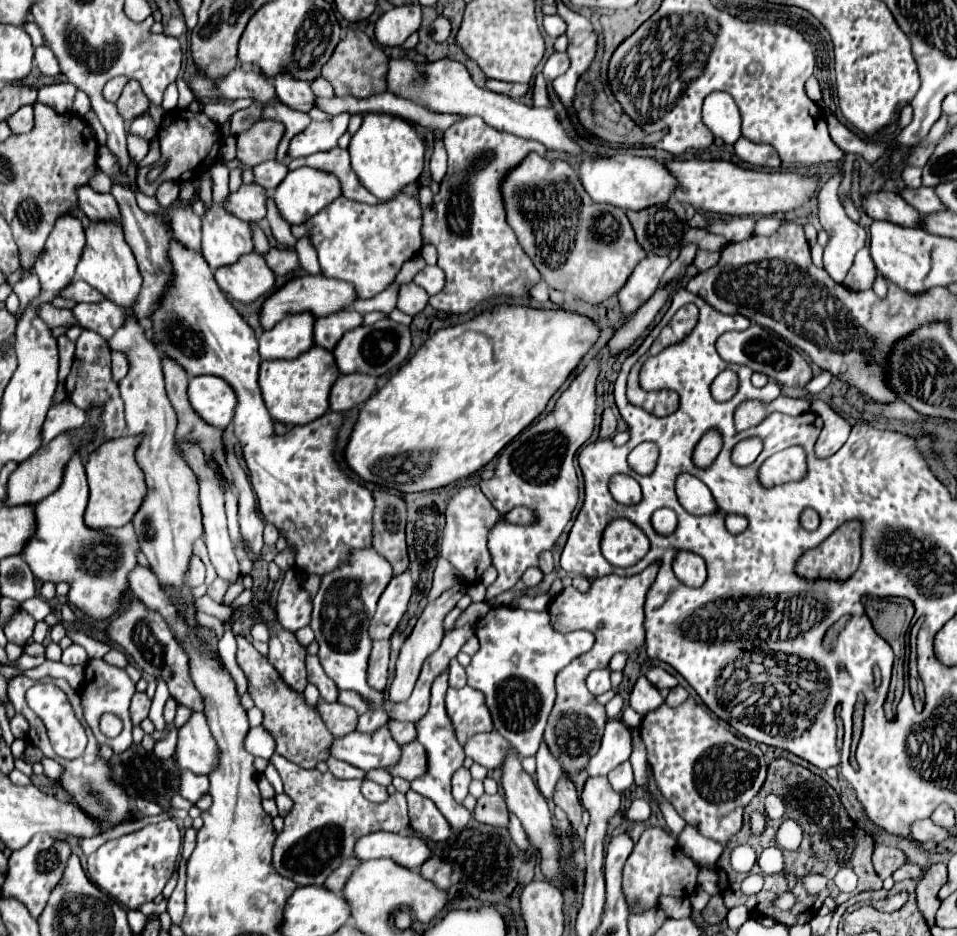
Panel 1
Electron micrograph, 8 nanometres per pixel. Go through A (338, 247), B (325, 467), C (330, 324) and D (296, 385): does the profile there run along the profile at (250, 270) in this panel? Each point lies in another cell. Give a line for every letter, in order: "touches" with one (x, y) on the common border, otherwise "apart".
A: apart
B: touches (219, 287)
C: apart
D: apart

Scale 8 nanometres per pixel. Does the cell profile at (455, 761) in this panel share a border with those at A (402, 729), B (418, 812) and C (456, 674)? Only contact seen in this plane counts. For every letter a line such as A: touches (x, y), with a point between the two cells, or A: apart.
A: touches (416, 731)
B: touches (434, 805)
C: touches (447, 678)

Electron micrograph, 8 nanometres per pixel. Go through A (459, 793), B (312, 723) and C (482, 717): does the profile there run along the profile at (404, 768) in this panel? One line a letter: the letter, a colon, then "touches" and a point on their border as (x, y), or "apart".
A: apart
B: apart
C: apart

